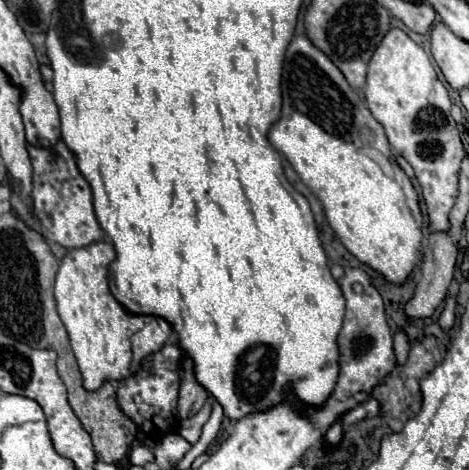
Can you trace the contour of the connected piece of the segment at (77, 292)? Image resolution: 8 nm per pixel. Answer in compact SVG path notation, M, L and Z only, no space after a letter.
M93 242L83 248L69 250L55 276L55 298L61 322L67 328L83 384L97 390L105 380L123 380L139 370L141 360L157 352L173 334L167 320L157 316L129 314L111 294L107 268L113 262L111 242Z

